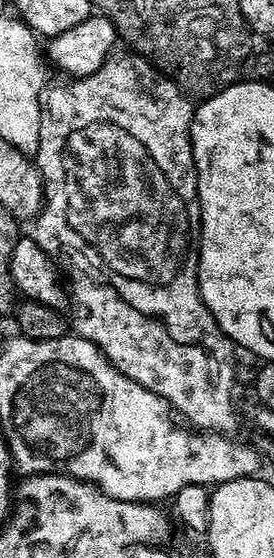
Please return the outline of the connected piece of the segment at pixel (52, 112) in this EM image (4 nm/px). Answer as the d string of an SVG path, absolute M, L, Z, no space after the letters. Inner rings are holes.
M126 52L127 54L112 53L110 58L105 60L105 64L101 64L101 68L97 68L97 72L93 72L84 78L76 78L70 84L72 86L55 86L46 91L45 97L41 102L41 113L39 116L39 150L33 156L33 161L39 167L39 175L43 178L43 208L39 211L38 218L34 219L33 237L35 243L47 253L60 271L69 279L69 290L73 295L75 306L75 324L73 320L73 330L76 335L85 340L89 340L95 347L110 360L111 367L119 370L125 376L129 376L129 380L133 380L137 384L141 384L149 392L153 392L157 396L161 396L171 406L172 411L188 427L194 428L199 432L210 432L213 434L234 435L235 430L235 406L231 403L231 384L233 385L233 363L231 364L231 350L233 351L233 343L228 338L226 332L217 324L217 320L209 312L209 308L203 302L203 298L199 294L199 189L197 188L197 172L195 171L195 161L193 160L193 152L191 151L191 120L193 117L193 102L188 98L171 79L166 78L162 72L155 69L147 59L137 53Z

